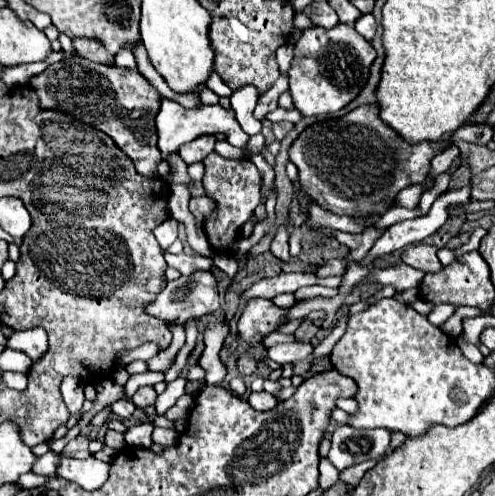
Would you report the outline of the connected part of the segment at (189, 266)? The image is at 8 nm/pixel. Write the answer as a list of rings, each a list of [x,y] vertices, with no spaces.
[[[165,252],[165,260],[171,268],[179,270],[181,274],[193,274],[195,270],[211,270],[213,260],[199,254],[169,254]]]

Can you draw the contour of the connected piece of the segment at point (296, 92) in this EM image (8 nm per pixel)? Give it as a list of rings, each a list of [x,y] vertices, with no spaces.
[[[337,24],[335,28],[305,28],[295,44],[295,56],[289,70],[289,92],[295,108],[303,116],[331,114],[347,106],[363,88],[369,78],[369,66],[375,60],[375,48],[363,40],[349,24]]]

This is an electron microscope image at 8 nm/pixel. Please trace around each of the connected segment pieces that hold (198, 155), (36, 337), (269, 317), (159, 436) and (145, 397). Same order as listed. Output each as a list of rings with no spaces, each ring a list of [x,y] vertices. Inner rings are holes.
[[[197,136],[195,140],[183,144],[183,148],[179,148],[179,156],[191,164],[191,162],[201,162],[209,152],[213,152],[215,146],[215,136]]]
[[[43,328],[13,332],[7,346],[25,352],[33,362],[37,362],[39,358],[43,358],[43,352],[47,352],[47,332]]]
[[[249,298],[239,318],[239,336],[249,344],[259,344],[261,338],[273,332],[283,322],[285,310],[277,308],[267,298]]]
[[[156,427],[155,432],[152,434],[153,442],[156,442],[163,447],[169,447],[174,445],[179,439],[179,434],[169,428]]]
[[[141,386],[135,396],[133,396],[133,402],[137,408],[145,408],[145,406],[153,406],[157,400],[157,392],[153,386]]]

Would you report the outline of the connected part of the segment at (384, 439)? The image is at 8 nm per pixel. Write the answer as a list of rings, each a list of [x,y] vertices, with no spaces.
[[[345,424],[333,432],[331,442],[333,444],[327,458],[337,470],[343,470],[357,462],[383,458],[389,452],[391,432],[387,432],[387,428],[359,430],[359,428],[349,428]]]

